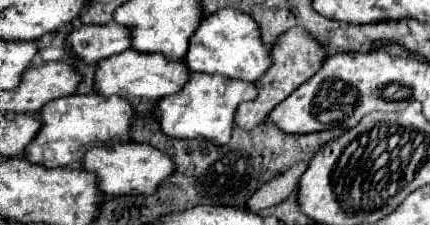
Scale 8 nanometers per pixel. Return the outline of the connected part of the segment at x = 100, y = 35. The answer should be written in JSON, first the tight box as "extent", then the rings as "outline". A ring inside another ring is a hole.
{"extent":[67,21,131,63],"outline":[[[115,21],[107,25],[81,25],[67,37],[67,47],[85,63],[97,63],[131,47],[129,29]]]}

